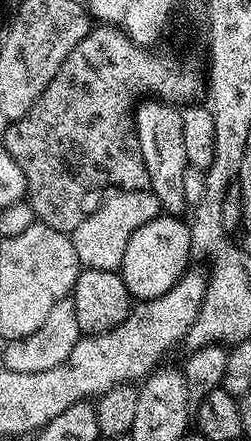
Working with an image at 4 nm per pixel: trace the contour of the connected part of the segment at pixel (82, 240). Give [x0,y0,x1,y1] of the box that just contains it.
[71,189,162,270]

